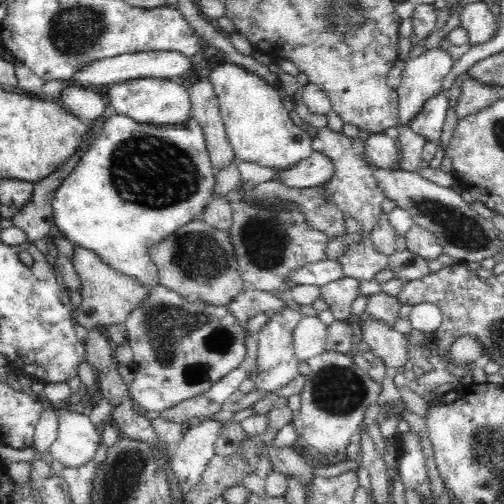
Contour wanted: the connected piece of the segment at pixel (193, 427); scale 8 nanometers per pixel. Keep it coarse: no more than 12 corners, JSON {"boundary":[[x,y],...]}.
{"boundary":[[222,421],[187,425],[171,462],[182,493],[215,456]]}

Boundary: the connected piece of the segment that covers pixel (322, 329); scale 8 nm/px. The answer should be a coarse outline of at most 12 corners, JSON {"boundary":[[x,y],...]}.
{"boundary":[[317,316],[300,320],[293,333],[298,360],[322,354],[327,326]]}

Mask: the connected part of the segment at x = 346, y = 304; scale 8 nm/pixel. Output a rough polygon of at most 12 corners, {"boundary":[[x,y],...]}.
{"boundary":[[342,277],[320,287],[335,321],[352,317],[360,281]]}

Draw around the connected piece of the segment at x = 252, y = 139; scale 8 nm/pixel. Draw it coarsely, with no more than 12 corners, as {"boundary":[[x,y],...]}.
{"boundary":[[234,63],[212,69],[237,160],[287,169],[312,154],[278,91]]}

